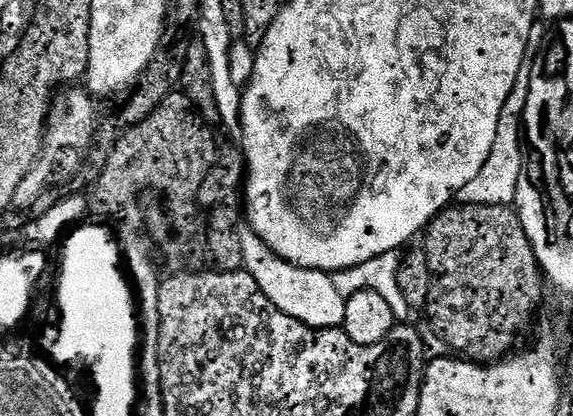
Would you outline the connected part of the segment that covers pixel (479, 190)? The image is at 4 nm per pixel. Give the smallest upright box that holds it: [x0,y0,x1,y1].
[456,68,529,206]

